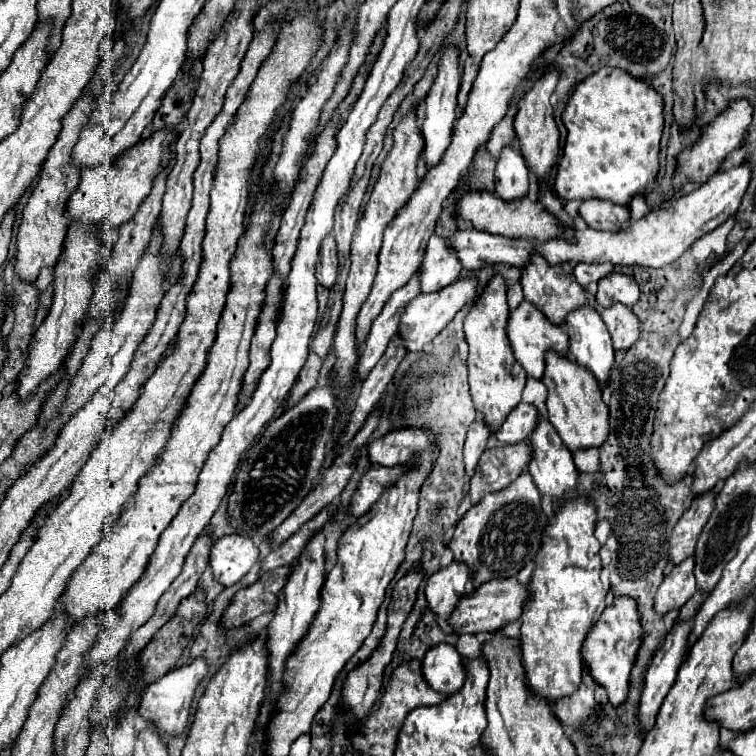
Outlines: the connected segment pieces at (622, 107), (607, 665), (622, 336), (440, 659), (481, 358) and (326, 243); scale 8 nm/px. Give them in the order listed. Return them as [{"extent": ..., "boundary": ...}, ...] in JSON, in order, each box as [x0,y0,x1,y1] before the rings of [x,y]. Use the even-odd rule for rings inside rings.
[{"extent":[553,68,663,230],"boundary":[[[599,68],[587,76],[577,84],[563,110],[567,142],[553,184],[557,198],[585,200],[579,206],[579,216],[587,226],[595,230],[619,230],[629,220],[625,204],[635,194],[641,194],[645,186],[653,188],[655,184],[663,122],[663,100],[649,84],[617,68]]]},{"extent":[583,596,641,706],"boundary":[[[615,596],[613,604],[605,608],[601,618],[591,626],[583,642],[583,660],[589,666],[589,672],[595,682],[599,682],[609,696],[613,706],[619,706],[627,698],[629,672],[633,668],[633,658],[641,646],[641,624],[637,604],[629,596]]]},{"extent":[601,306,639,350],"boundary":[[[627,306],[605,308],[601,310],[601,316],[609,328],[615,350],[627,350],[639,338],[639,322],[631,308]]]},{"extent":[421,644,465,694],"boundary":[[[437,644],[433,646],[425,658],[421,660],[423,678],[435,692],[453,694],[465,682],[465,668],[461,654],[451,644]]]},{"extent":[465,274,527,432],"boundary":[[[495,274],[465,316],[465,338],[469,344],[469,388],[475,408],[483,414],[483,420],[491,428],[491,432],[497,430],[497,426],[501,426],[509,410],[513,410],[513,406],[521,402],[521,392],[525,388],[527,378],[525,370],[515,360],[511,344],[507,340],[507,318],[509,306],[505,296],[505,280],[501,274]]]},{"extent":[315,236,337,288],"boundary":[[[327,236],[327,238],[321,240],[315,276],[317,276],[319,284],[323,284],[325,288],[331,288],[333,282],[337,280],[337,248],[335,248],[333,236]]]}]

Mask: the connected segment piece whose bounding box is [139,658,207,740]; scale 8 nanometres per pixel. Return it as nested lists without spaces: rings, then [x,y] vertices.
[[[197,658],[193,660],[191,664],[179,668],[179,670],[173,670],[173,672],[167,672],[163,678],[159,678],[157,682],[153,682],[147,692],[143,694],[141,698],[141,714],[151,720],[157,728],[157,732],[169,740],[171,736],[183,732],[187,728],[187,720],[189,720],[189,706],[191,706],[191,700],[193,700],[193,694],[195,694],[195,688],[197,684],[203,680],[207,672],[207,664],[205,660]]]

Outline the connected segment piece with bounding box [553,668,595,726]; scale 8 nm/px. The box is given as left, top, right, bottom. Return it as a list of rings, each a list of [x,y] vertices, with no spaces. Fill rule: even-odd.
[[[585,668],[583,680],[579,684],[579,690],[557,698],[555,700],[555,716],[563,726],[581,726],[585,718],[595,710],[595,698],[593,698],[593,680]]]

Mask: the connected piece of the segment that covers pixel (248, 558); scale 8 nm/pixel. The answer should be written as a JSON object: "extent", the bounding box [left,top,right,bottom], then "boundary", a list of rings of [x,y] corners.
{"extent":[209,534,259,586],"boundary":[[[233,534],[215,540],[209,552],[209,566],[219,584],[233,586],[249,572],[257,558],[259,550],[253,540]]]}

